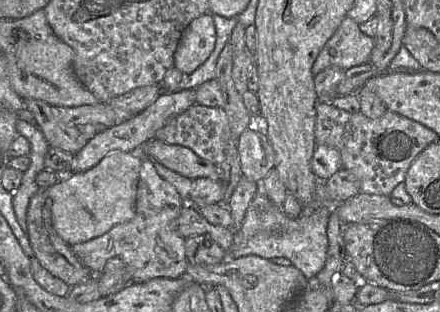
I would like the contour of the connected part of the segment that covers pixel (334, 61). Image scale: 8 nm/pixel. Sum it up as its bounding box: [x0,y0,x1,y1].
[312,16,375,76]

